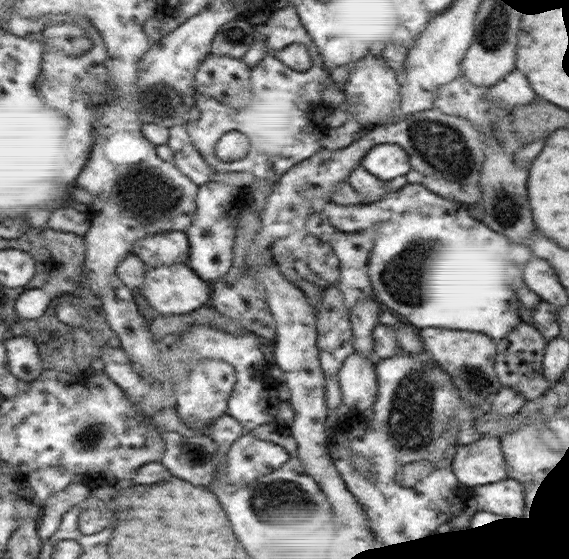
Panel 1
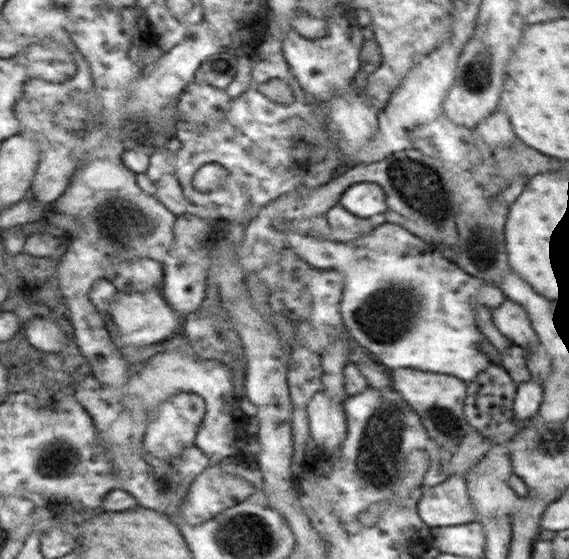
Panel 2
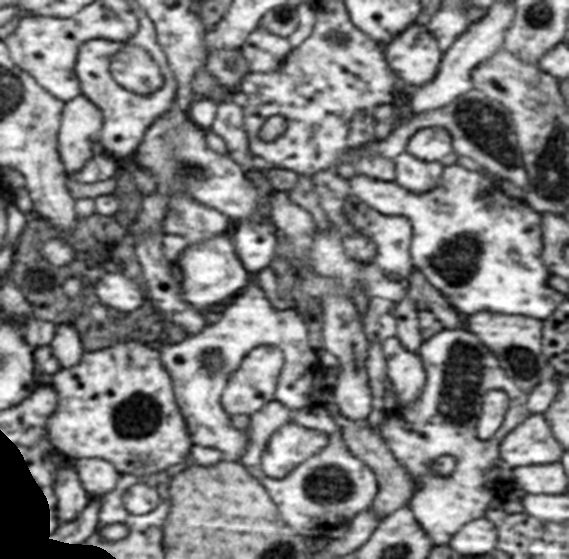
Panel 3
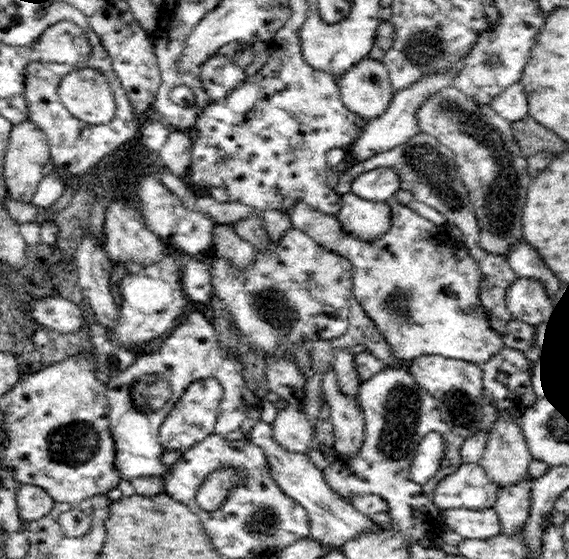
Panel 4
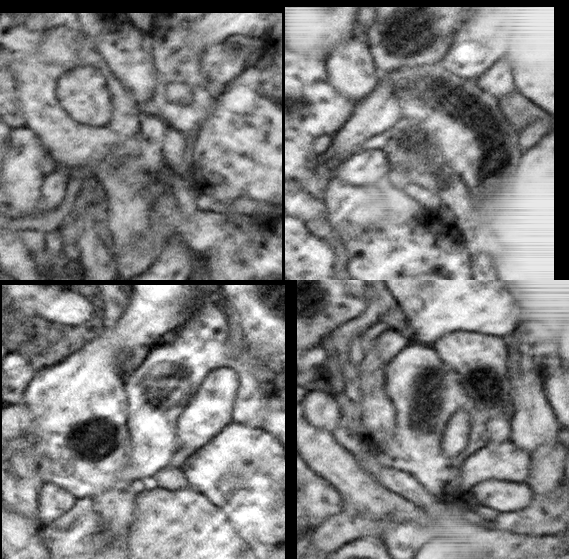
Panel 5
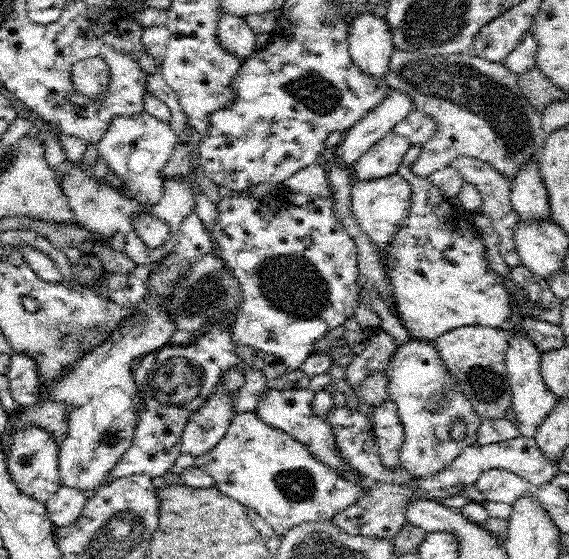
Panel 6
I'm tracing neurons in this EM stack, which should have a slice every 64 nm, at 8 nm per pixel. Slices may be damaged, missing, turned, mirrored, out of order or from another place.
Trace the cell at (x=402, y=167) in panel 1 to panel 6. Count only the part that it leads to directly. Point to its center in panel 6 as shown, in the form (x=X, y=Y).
(x=383, y=159)

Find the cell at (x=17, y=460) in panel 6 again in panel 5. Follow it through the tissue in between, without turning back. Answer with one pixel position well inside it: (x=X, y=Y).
(x=19, y=482)

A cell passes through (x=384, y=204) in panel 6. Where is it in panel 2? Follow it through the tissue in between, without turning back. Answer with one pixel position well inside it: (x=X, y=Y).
(x=347, y=228)

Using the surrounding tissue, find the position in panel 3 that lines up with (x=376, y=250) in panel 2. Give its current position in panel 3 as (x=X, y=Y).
(x=446, y=193)

